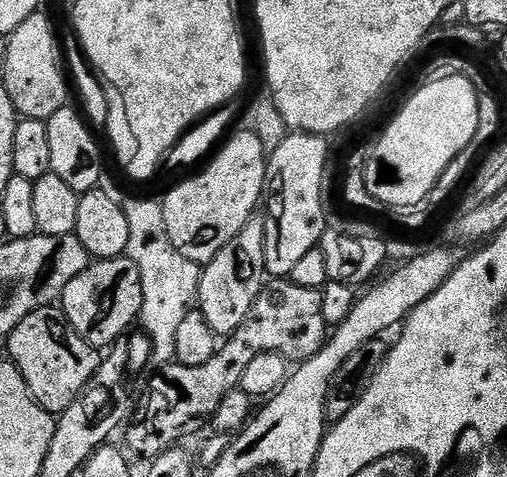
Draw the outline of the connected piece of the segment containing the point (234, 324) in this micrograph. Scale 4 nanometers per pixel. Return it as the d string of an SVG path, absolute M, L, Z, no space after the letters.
M253 218L242 226L242 230L210 263L203 265L200 278L198 310L210 322L217 337L227 338L250 314L258 294L264 289L266 273L264 271L264 221Z

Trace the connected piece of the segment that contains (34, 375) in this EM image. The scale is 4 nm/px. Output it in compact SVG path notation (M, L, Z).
M56 306L26 314L10 334L6 352L22 378L26 378L32 397L53 414L64 412L70 402L79 398L102 359L101 353L73 330L63 311Z

